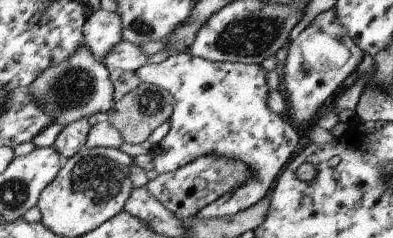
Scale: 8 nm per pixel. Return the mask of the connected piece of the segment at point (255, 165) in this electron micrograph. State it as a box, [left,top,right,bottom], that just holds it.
[135,52,298,219]

